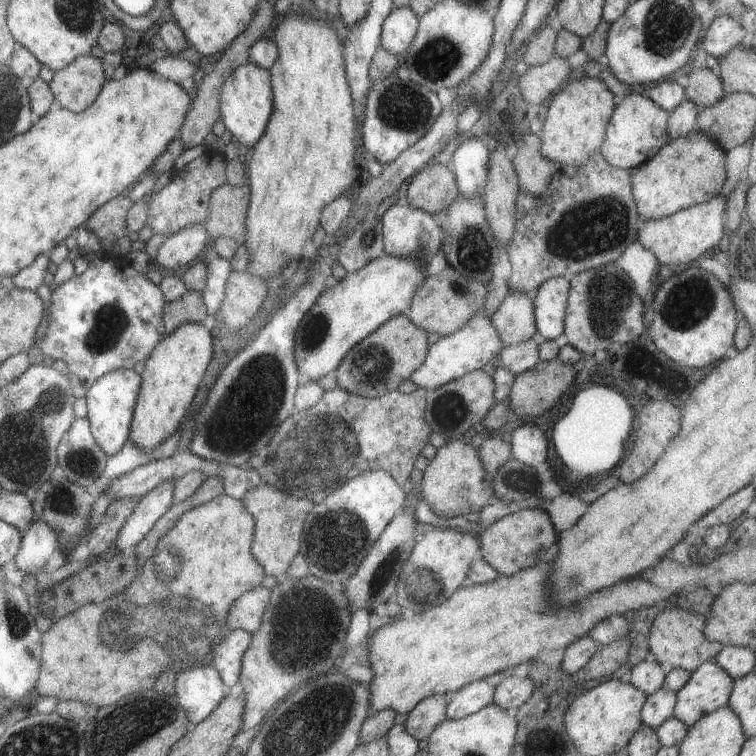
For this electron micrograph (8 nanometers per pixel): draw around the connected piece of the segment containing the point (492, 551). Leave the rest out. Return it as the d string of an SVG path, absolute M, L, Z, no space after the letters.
M515 507L509 515L503 516L477 535L480 558L484 559L499 575L508 576L528 568L530 562L536 564L536 556L545 553L557 542L557 532L550 516L542 507L529 509Z

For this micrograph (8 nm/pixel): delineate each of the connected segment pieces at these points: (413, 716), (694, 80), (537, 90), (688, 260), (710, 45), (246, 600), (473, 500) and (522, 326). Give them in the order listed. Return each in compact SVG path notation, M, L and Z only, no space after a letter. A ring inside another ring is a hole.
M432 695L421 700L407 714L407 733L419 741L426 738L447 717L448 698L448 695Z
M708 67L692 68L688 76L688 86L685 87L685 98L696 106L706 108L726 96L721 77L718 77Z
M556 54L544 64L529 66L518 79L520 94L529 103L547 102L554 93L568 84L572 69L567 59Z
M724 196L692 205L670 216L646 221L637 232L637 240L659 260L660 265L680 266L697 263L699 256L714 248L724 236Z
M720 15L707 26L699 46L708 55L720 59L731 48L745 43L747 37L739 20L730 15Z
M258 586L244 596L240 596L226 615L224 626L233 631L242 629L252 633L260 626L262 615L269 602L271 590L266 590L263 586Z
M501 436L486 437L476 451L471 444L465 444L462 439L447 441L429 460L420 484L421 498L424 499L437 516L452 518L466 516L468 513L478 512L486 505L496 502L493 491L493 476L498 469L511 458L510 443Z
M509 292L491 316L506 347L530 340L537 333L533 298L528 293Z

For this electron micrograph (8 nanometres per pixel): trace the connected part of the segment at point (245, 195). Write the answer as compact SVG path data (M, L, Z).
M227 182L212 191L203 224L212 240L230 237L241 244L245 241L250 193L248 185L231 185Z

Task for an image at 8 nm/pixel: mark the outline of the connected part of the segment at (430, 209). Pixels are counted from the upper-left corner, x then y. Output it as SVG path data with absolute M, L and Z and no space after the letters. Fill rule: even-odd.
M444 163L426 164L411 176L405 201L427 213L442 213L459 196L454 173Z

